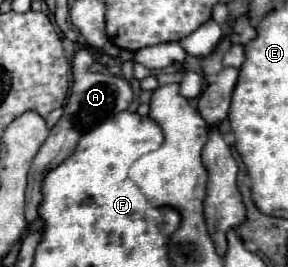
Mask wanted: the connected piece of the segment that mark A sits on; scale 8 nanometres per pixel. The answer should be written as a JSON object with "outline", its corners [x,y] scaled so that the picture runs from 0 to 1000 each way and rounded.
{"outline":[[[264,195],[257,225],[250,225],[257,322],[250,322],[236,390],[222,404],[222,427],[215,427],[208,457],[174,487],[174,509],[160,517],[146,554],[132,562],[132,577],[111,607],[111,629],[97,644],[97,697],[90,697],[90,824],[97,831],[132,816],[132,764],[146,749],[139,682],[146,682],[146,659],[160,652],[160,637],[174,637],[174,629],[201,622],[215,599],[229,599],[257,569],[271,524],[306,487],[354,464],[382,434],[444,412],[458,375],[465,375],[465,352],[451,352],[458,322],[438,292],[389,292],[389,285],[368,285],[368,277],[347,277],[347,270],[313,270],[313,247],[319,247],[326,225],[333,225],[333,210],[319,195]]]}

